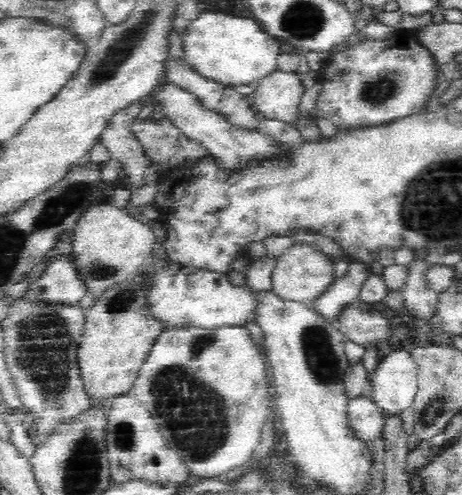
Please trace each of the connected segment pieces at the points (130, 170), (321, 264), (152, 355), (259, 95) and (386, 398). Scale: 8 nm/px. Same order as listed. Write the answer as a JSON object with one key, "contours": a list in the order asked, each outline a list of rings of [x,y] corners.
{"contours":[[[[135,100],[111,114],[104,132],[98,141],[110,158],[118,160],[124,170],[124,180],[131,190],[142,188],[146,183],[144,176],[150,168],[150,158],[145,155],[141,143],[132,131],[133,123],[142,108],[143,101]]],[[[293,243],[275,260],[272,291],[286,301],[310,304],[335,282],[333,260],[322,249],[308,243]]],[[[180,325],[178,328],[167,328],[158,336],[158,340],[156,340],[156,344],[152,346],[148,358],[139,368],[139,373],[133,384],[131,393],[138,397],[138,400],[146,407],[146,410],[152,414],[152,418],[156,418],[166,446],[178,452],[186,469],[188,469],[191,474],[195,474],[198,477],[205,477],[206,479],[221,478],[230,472],[230,470],[234,470],[242,465],[247,465],[248,463],[250,464],[253,452],[260,444],[262,426],[266,424],[266,420],[268,420],[268,416],[270,416],[270,400],[268,400],[269,384],[268,378],[266,377],[266,369],[268,366],[269,363],[266,359],[266,355],[262,352],[262,349],[252,341],[250,333],[244,325],[221,326],[215,329],[198,328],[194,325]]],[[[275,70],[258,80],[251,96],[255,110],[270,120],[294,124],[300,98],[306,90],[298,73]]],[[[403,349],[394,350],[378,361],[374,372],[367,374],[368,389],[365,394],[386,414],[400,415],[403,410],[412,406],[417,393],[417,378],[418,367],[412,353]]]]}

